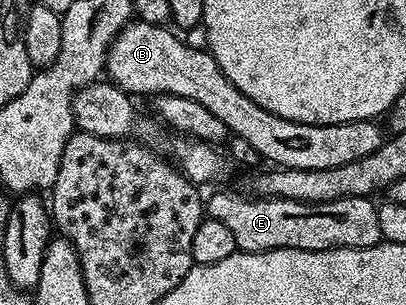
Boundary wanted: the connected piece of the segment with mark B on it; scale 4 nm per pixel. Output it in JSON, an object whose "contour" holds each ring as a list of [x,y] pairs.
{"contour":[[[137,19],[131,20],[129,25],[125,25],[119,31],[118,38],[110,44],[110,49],[106,53],[105,76],[113,81],[118,88],[131,95],[167,93],[168,95],[180,95],[184,99],[192,99],[196,103],[201,103],[203,107],[208,107],[208,111],[212,111],[212,115],[216,115],[216,119],[220,119],[220,123],[224,123],[224,127],[233,136],[243,138],[260,153],[263,162],[269,163],[271,161],[269,164],[274,167],[283,169],[344,167],[344,163],[364,159],[382,146],[384,129],[377,120],[309,125],[308,123],[296,123],[292,119],[280,119],[280,115],[272,115],[272,111],[264,111],[264,107],[260,107],[260,103],[252,103],[252,99],[248,99],[248,95],[244,95],[244,91],[240,91],[230,82],[228,75],[224,75],[224,71],[220,71],[216,59],[210,52],[205,48],[193,49],[192,46],[185,45],[177,35],[179,36],[173,28],[166,25],[153,25]]]}

